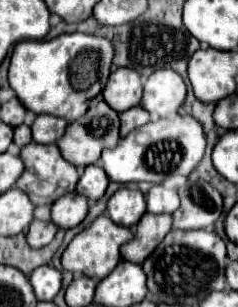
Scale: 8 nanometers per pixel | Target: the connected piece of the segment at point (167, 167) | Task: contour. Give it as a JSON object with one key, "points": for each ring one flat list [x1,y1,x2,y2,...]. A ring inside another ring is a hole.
{"points":[[175,115,159,121,145,123,145,127,139,127,137,131,131,131,127,137,119,141,115,149,105,149,101,153,101,165,111,181,117,183,163,183,163,179,169,173,175,173,179,169,179,175,189,175,193,167,201,161,205,153,205,135,199,121,195,121,191,115]]}

